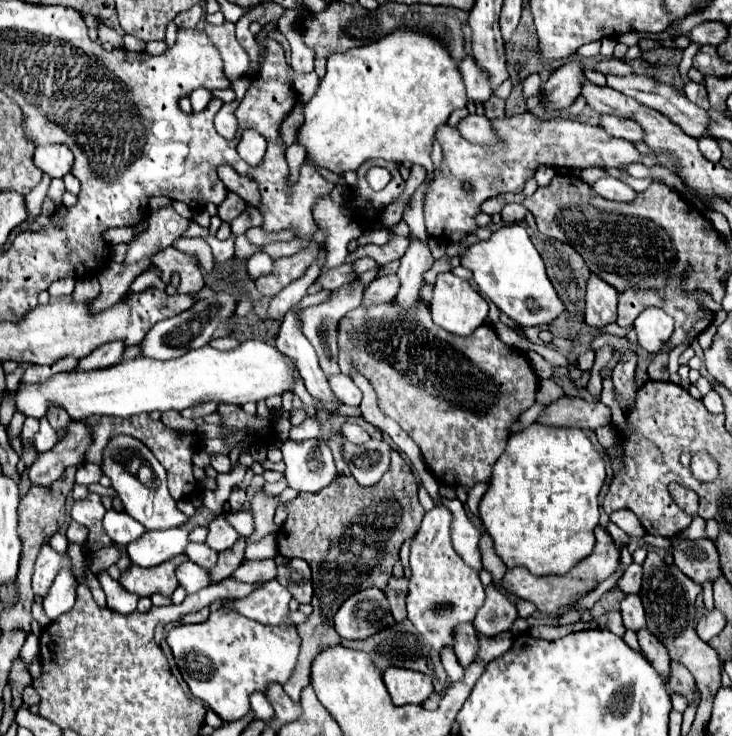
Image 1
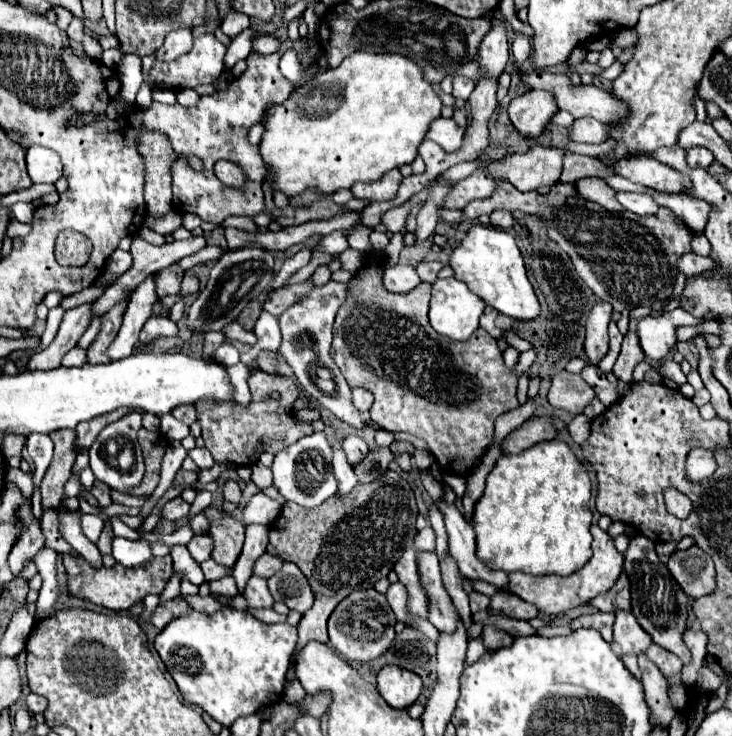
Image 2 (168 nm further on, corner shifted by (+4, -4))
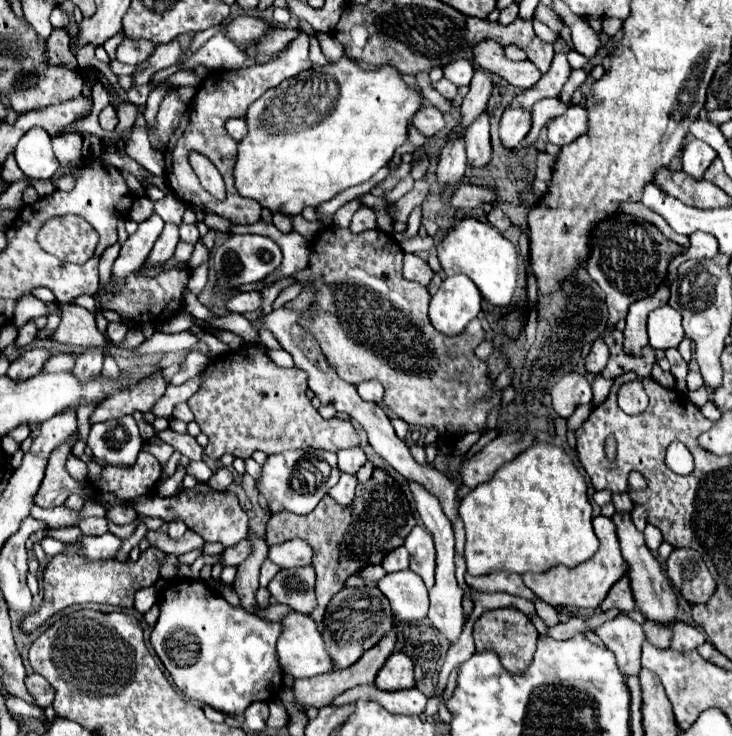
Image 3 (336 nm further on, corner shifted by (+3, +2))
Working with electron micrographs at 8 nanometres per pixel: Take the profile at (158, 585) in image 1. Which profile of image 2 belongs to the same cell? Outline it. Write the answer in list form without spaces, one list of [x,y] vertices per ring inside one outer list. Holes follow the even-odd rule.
[[[63,554],[63,566],[67,574],[67,592],[75,598],[83,598],[87,602],[93,602],[97,606],[103,606],[113,612],[125,612],[135,602],[143,600],[147,594],[161,594],[167,580],[173,576],[173,560],[171,556],[163,558],[151,558],[147,566],[135,566],[125,568],[121,564],[115,564],[111,568],[93,568],[81,554]]]

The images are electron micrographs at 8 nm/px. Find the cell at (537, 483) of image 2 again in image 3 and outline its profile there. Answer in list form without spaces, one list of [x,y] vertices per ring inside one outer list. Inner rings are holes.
[[[536,442],[496,470],[492,480],[478,484],[460,500],[460,518],[466,528],[466,564],[474,576],[494,570],[516,574],[546,572],[556,564],[568,568],[586,562],[598,550],[598,538],[592,530],[592,506],[586,498],[586,480],[574,466],[568,452],[560,446]]]

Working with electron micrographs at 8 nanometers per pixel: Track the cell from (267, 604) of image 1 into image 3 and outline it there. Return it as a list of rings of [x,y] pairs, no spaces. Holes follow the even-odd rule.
[[[264,560],[264,564],[262,564],[262,572],[260,572],[260,586],[266,588],[268,582],[274,578],[274,574],[276,574],[278,570],[280,570],[280,568],[276,568],[276,564],[272,564],[270,560]]]

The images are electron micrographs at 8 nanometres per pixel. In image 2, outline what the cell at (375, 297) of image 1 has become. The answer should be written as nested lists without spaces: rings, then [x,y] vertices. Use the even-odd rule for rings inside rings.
[[[395,264],[393,268],[385,270],[383,284],[385,284],[385,288],[389,292],[403,294],[403,292],[409,292],[415,286],[419,286],[421,278],[419,278],[415,266],[411,266],[411,264]]]

